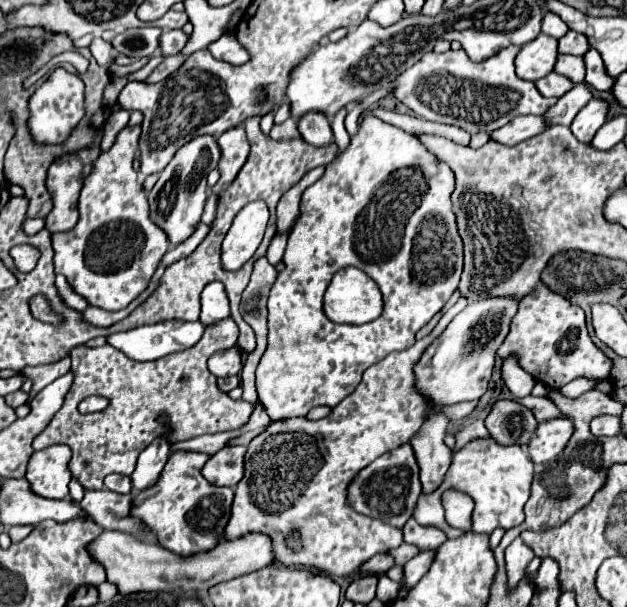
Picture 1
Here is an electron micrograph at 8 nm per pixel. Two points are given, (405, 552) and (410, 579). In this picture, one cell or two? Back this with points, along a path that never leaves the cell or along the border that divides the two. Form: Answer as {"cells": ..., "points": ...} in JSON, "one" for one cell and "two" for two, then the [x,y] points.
{"cells":"two","points":[[404,567],[405,564],[409,562],[409,560],[416,558],[420,554],[420,551]]}

